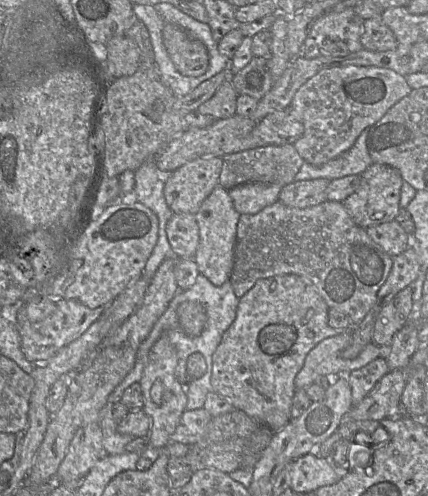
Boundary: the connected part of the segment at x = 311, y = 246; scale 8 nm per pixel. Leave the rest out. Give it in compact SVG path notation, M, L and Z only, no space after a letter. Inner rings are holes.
M279 200L255 214L240 215L237 224L234 263L230 282L237 298L244 296L259 279L294 274L310 282L329 308L346 314L352 325L359 324L375 303L380 287L393 266L393 257L385 253L358 226L342 202L324 201L307 208L284 205Z

